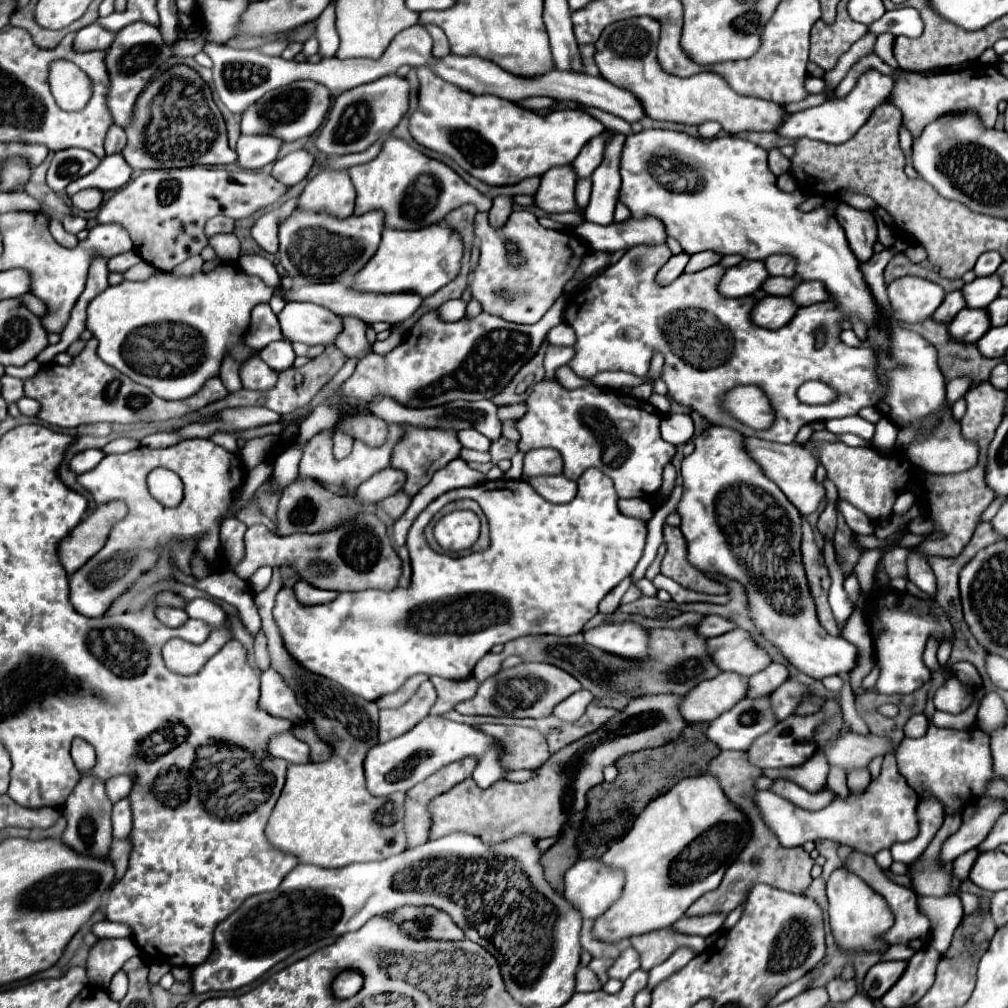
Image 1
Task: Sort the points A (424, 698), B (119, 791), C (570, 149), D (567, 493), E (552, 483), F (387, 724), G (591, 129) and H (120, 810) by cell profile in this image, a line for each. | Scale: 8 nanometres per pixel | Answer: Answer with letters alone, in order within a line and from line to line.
A F
B
C G
D E
H

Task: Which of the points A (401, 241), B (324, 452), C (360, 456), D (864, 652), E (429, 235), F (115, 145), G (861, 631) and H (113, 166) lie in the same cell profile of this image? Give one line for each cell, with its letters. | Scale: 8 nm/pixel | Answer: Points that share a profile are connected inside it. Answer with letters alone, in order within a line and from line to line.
A E
B C
D G
F
H

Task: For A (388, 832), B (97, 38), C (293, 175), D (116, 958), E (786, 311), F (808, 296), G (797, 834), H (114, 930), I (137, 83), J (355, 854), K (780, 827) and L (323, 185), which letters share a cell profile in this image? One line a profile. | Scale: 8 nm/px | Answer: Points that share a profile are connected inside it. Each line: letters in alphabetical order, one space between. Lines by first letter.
A J
B
C
D
E
F
G K
H
I
L

